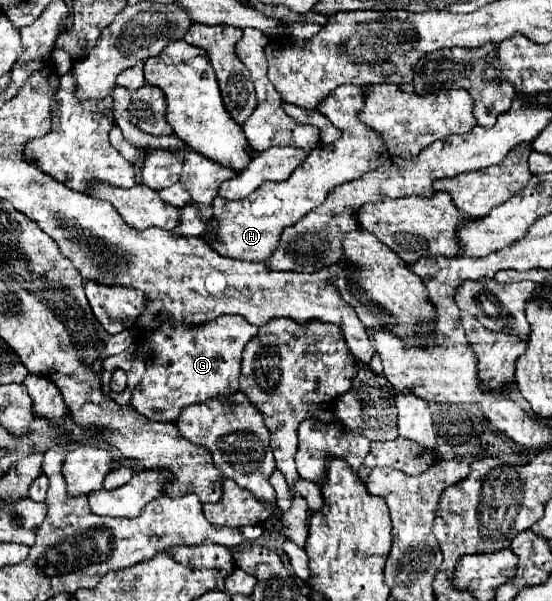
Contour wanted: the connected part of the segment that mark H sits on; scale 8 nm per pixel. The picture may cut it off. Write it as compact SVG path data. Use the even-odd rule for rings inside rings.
M341 85L325 101L317 105L317 109L323 115L329 115L329 121L343 129L343 135L323 147L315 147L311 155L293 171L293 175L283 183L265 183L251 195L243 199L213 199L213 217L219 223L219 235L217 241L213 241L213 249L217 253L223 253L233 259L243 261L265 261L271 257L273 249L277 247L277 241L285 227L295 225L299 219L303 219L313 207L321 205L327 195L353 179L359 179L369 169L383 165L389 159L389 151L385 145L385 139L359 121L359 111L365 105L365 89L363 85Z

